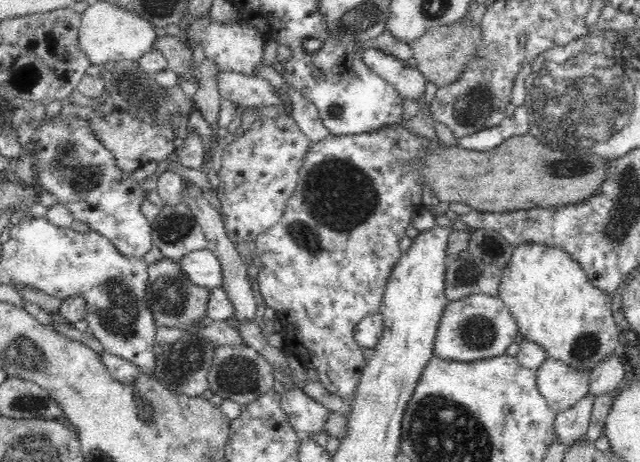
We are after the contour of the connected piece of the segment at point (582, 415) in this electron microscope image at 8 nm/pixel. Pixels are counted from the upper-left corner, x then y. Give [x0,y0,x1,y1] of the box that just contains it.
[555,393,596,445]

